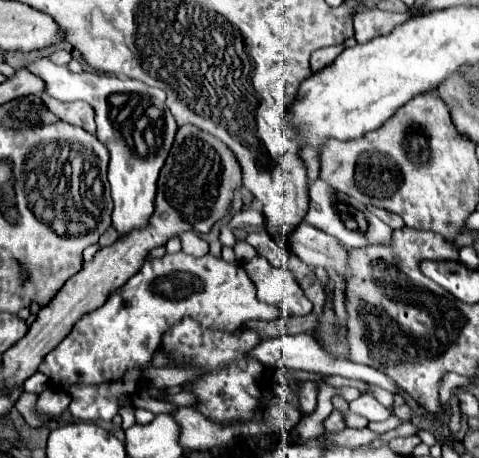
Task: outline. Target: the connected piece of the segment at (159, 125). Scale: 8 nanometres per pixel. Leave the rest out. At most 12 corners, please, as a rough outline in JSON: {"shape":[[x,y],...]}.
{"shape":[[26,70],[96,110],[110,152],[112,226],[146,228],[176,134],[166,94],[140,80]]}

